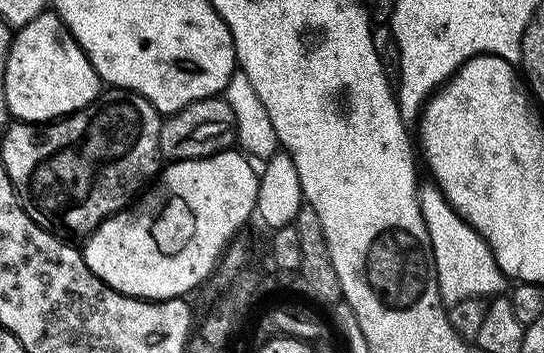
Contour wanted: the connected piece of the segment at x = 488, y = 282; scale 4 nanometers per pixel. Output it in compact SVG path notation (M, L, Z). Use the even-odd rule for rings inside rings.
M421 184L420 210L426 223L426 231L432 244L432 258L436 264L436 278L440 288L440 297L449 306L457 305L462 299L471 297L491 298L505 292L506 278L498 267L492 249L482 239L482 235L474 227L470 227L454 211L454 207L444 198L444 192L435 184Z

